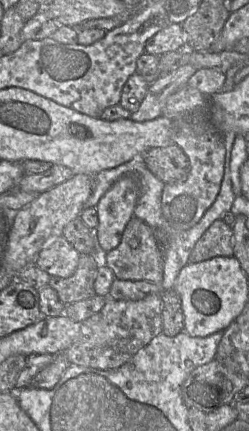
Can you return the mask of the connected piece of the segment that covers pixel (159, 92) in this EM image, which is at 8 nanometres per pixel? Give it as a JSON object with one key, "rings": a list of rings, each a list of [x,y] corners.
{"rings":[[[180,65],[166,74],[161,74],[158,79],[150,83],[139,109],[131,113],[130,119],[135,122],[144,122],[162,116],[167,98],[188,85],[190,77],[196,70],[192,65]]]}

